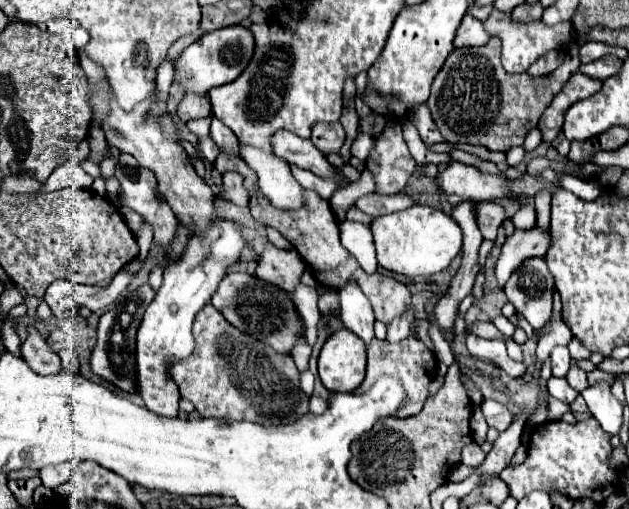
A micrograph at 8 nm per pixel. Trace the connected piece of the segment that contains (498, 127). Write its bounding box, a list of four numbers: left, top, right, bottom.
[426,37,580,153]

